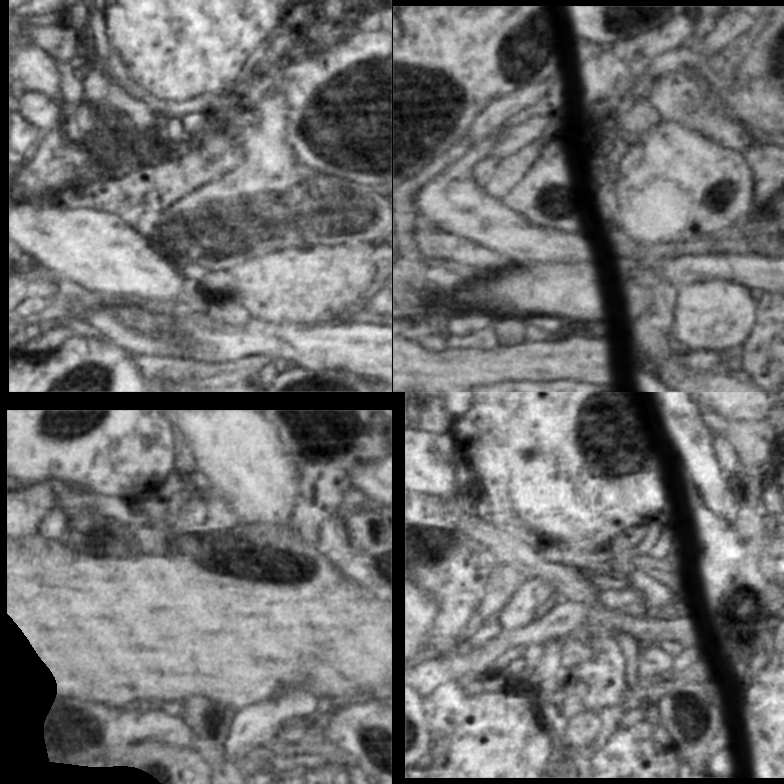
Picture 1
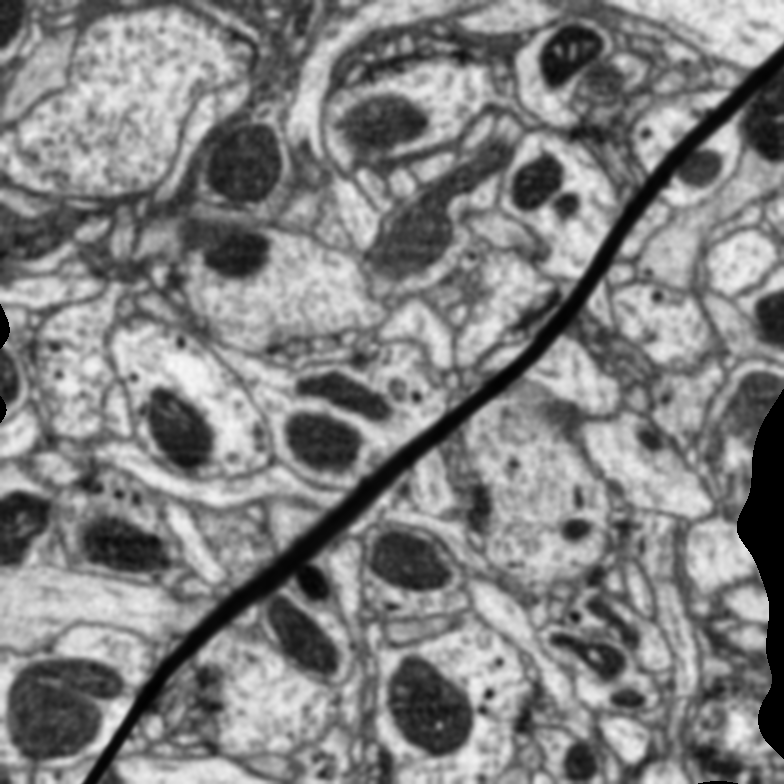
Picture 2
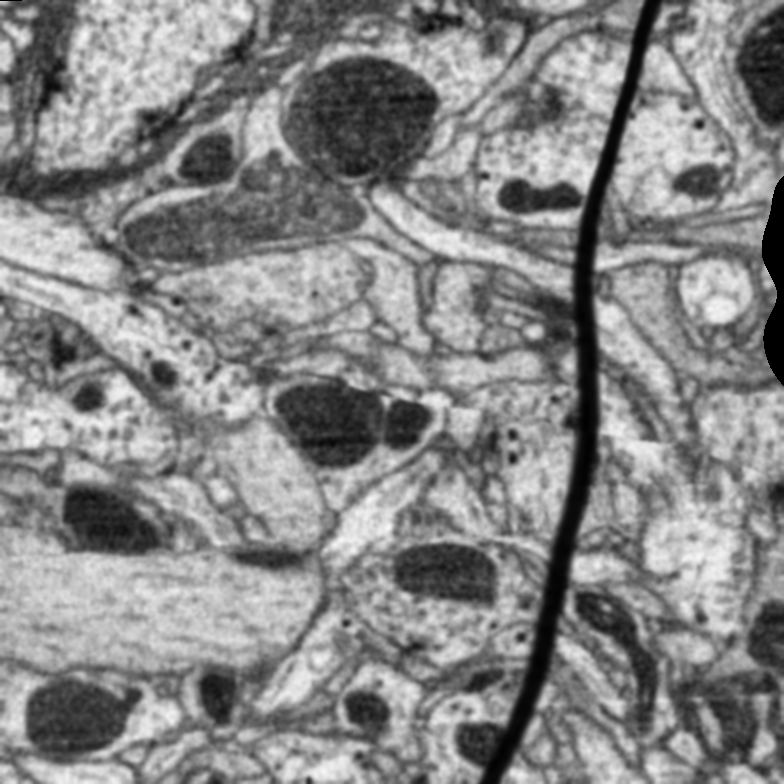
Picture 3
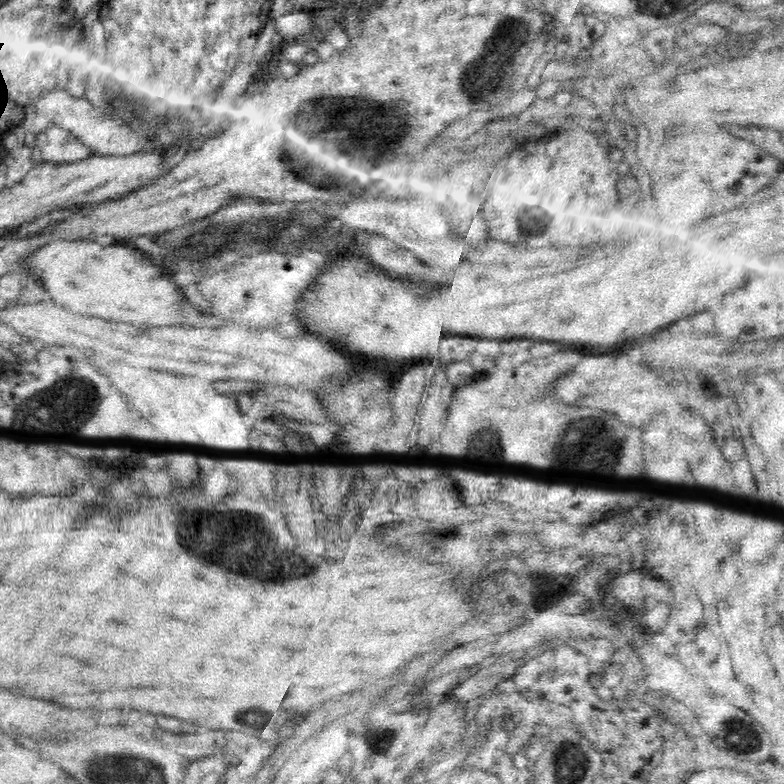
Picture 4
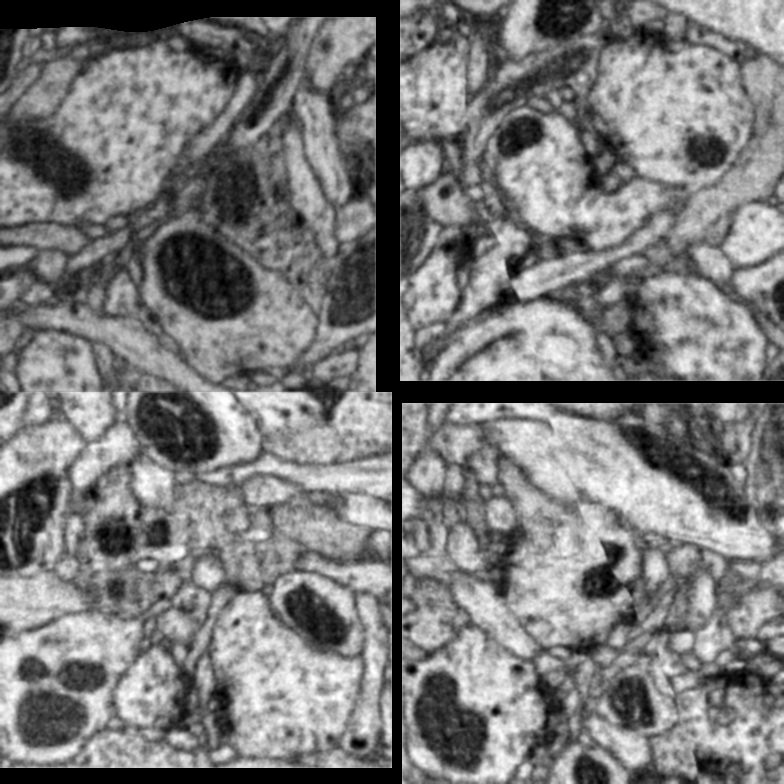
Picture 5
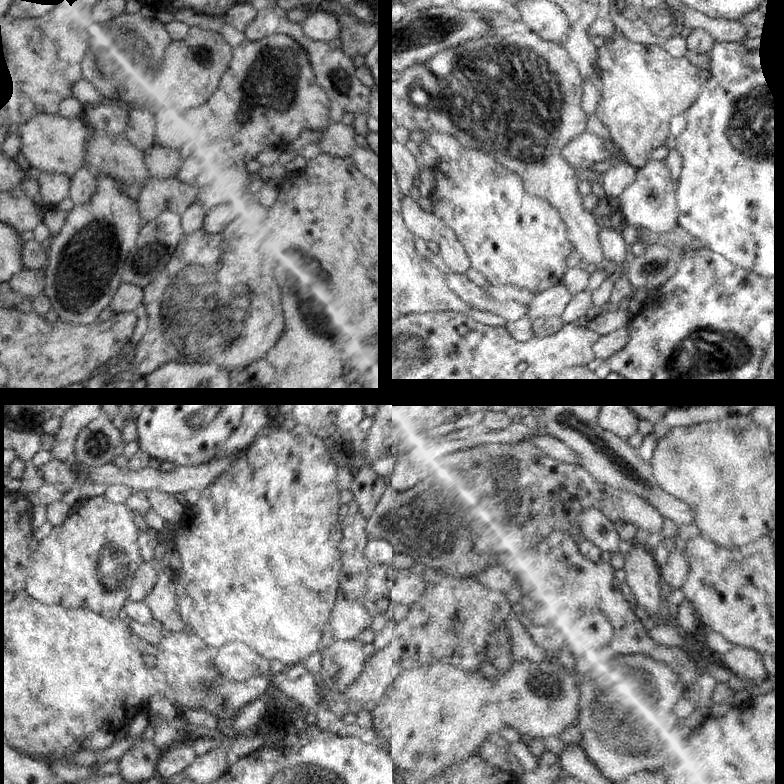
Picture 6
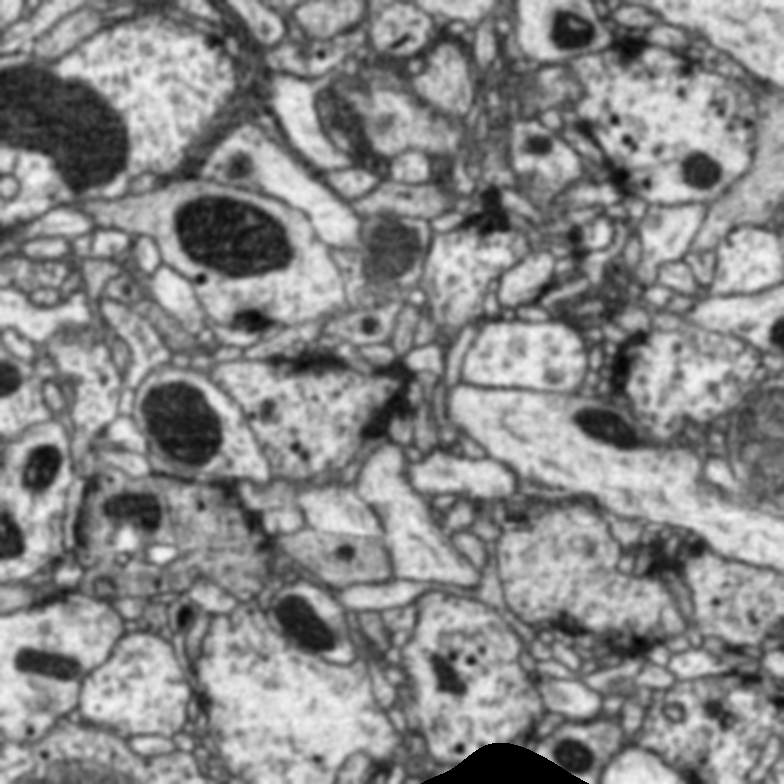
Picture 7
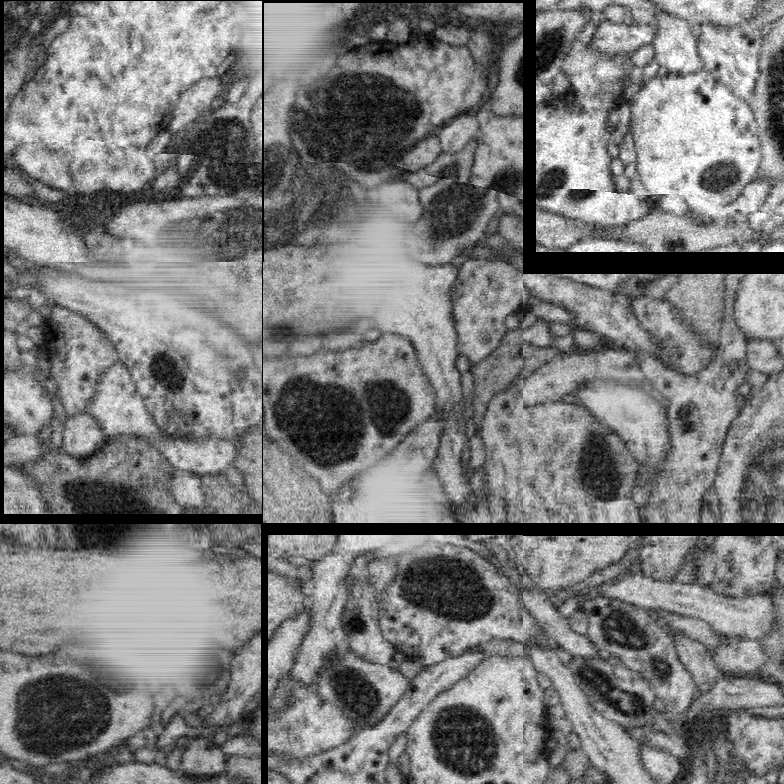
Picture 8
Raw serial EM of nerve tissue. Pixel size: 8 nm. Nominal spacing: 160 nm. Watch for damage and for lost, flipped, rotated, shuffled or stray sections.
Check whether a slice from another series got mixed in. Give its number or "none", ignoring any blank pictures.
6

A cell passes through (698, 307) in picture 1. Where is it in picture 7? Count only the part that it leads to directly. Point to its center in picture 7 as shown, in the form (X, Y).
(751, 259)

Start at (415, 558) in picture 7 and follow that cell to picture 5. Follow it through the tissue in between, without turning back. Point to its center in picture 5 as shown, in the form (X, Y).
(483, 599)

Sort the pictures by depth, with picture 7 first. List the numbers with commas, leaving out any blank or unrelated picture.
7, 5, 2, 8, 3, 1, 4

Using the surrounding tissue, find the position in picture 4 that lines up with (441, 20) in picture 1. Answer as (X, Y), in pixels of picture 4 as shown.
(402, 43)

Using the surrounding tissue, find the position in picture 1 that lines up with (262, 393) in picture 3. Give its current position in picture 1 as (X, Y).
(253, 385)

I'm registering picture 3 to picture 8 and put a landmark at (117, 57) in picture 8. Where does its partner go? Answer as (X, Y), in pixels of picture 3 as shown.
(123, 56)

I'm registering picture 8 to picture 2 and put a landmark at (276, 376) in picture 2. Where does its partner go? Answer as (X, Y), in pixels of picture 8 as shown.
(280, 364)

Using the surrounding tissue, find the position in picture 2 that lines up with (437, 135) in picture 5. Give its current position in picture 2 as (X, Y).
(442, 142)

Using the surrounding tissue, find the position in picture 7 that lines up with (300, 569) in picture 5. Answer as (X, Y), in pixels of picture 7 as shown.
(293, 583)

